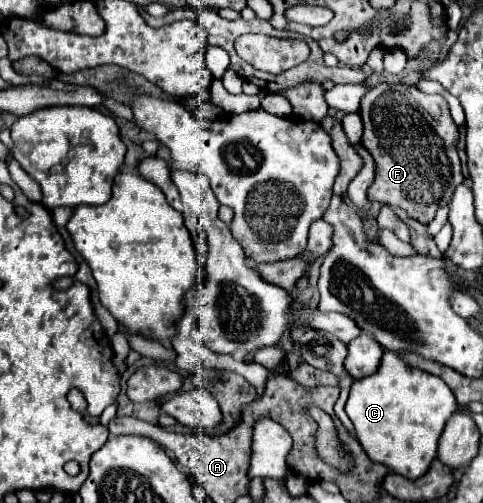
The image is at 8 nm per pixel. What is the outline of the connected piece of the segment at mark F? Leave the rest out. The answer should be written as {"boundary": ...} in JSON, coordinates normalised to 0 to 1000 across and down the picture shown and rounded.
{"boundary":[[[781,167],[747,195],[756,266],[747,286],[781,322],[781,350],[764,398],[830,410],[851,433],[888,445],[959,362],[946,310],[946,247],[917,191],[888,191],[843,167]]]}

